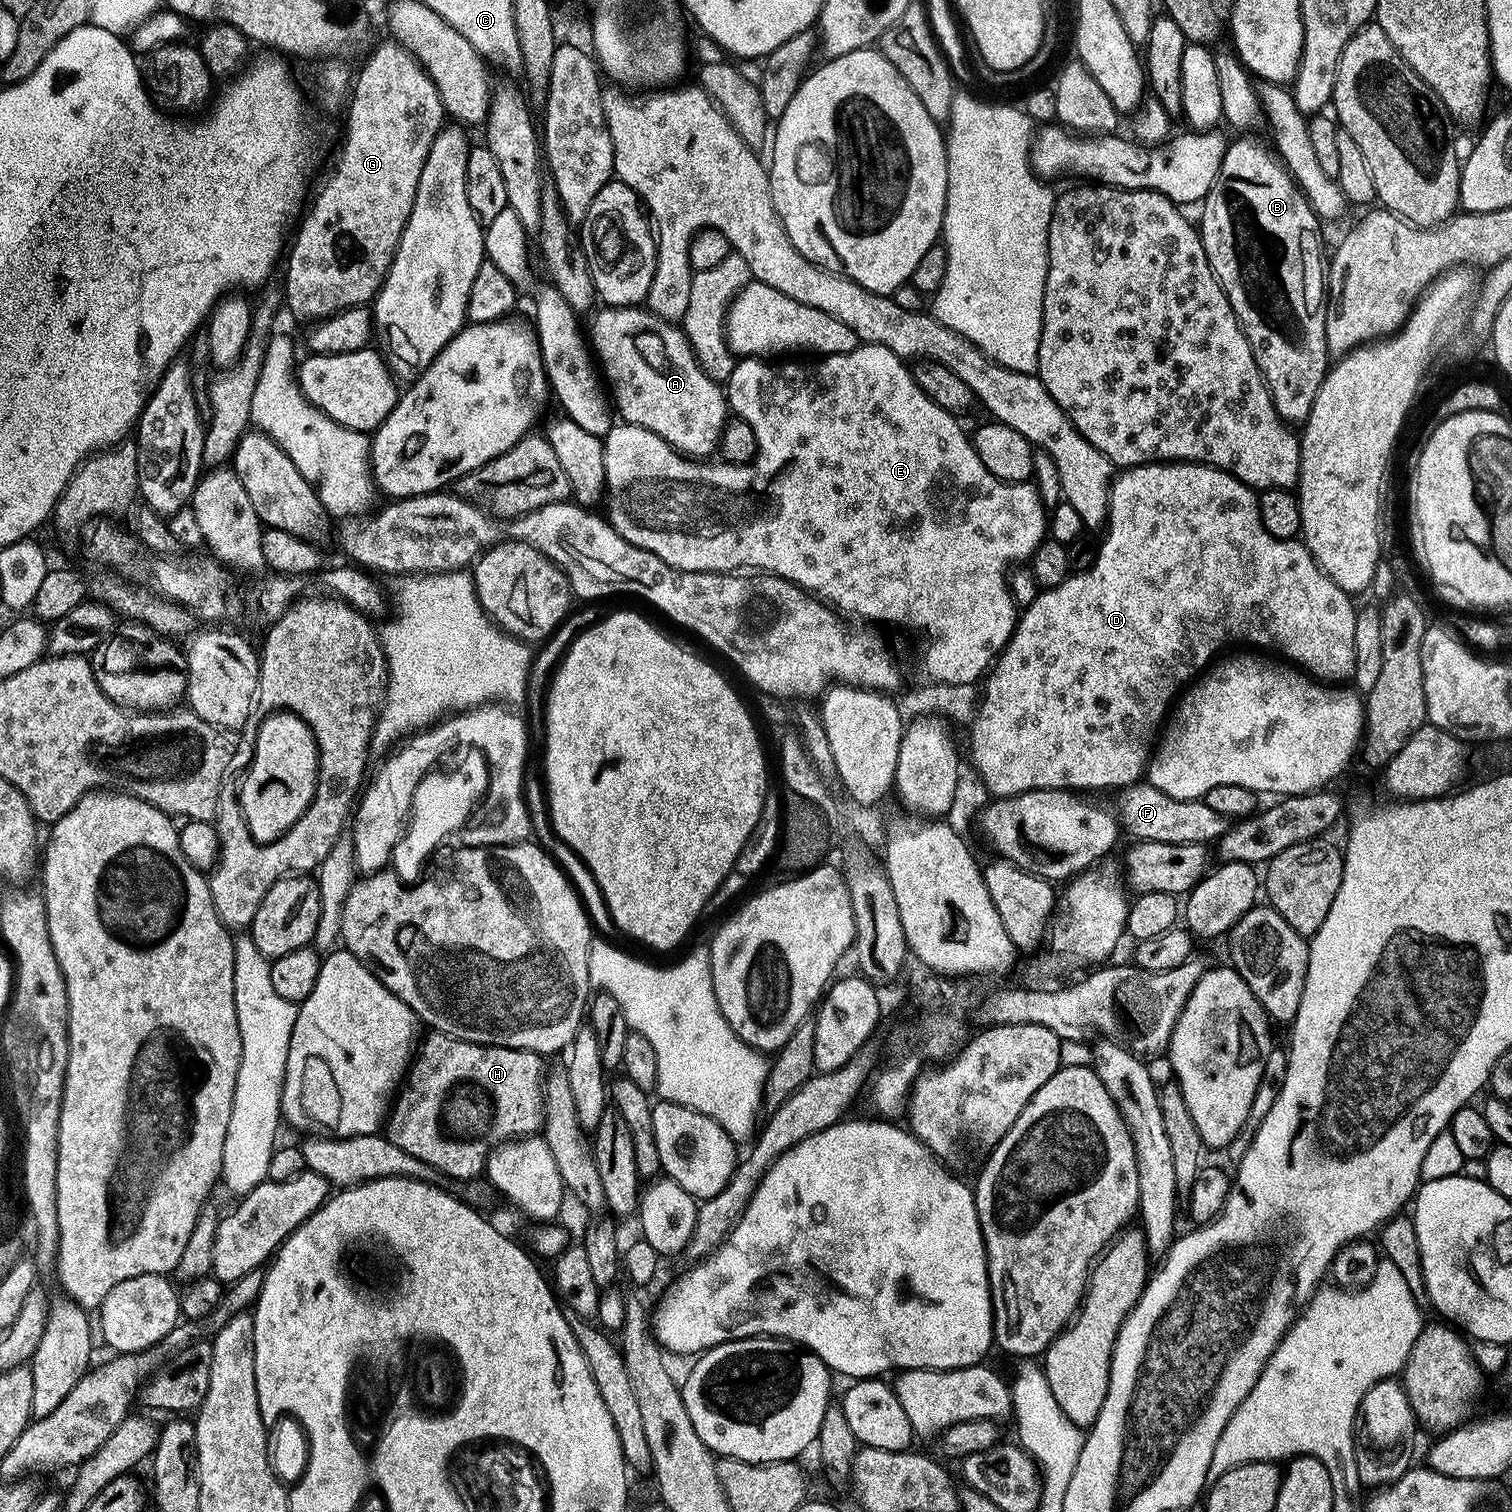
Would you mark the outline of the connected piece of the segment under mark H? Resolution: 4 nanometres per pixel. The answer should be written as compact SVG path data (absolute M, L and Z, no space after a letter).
M429 1031L427 1035L419 1045L386 1117L386 1135L394 1146L426 1162L437 1173L445 1172L456 1180L472 1180L487 1169L488 1156L493 1148L513 1138L541 1131L544 1122L545 1061L540 1053L521 1048L475 1044L434 1031Z

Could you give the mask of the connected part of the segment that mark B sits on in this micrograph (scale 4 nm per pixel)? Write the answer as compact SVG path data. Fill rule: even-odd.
M1241 135L1241 140L1232 140L1229 143L1226 154L1222 158L1222 166L1218 170L1218 178L1214 178L1214 186L1204 196L1202 207L1199 209L1200 220L1198 219L1198 231L1202 238L1202 246L1206 250L1206 258L1238 318L1240 328L1246 334L1250 342L1250 350L1254 354L1254 362L1262 374L1264 384L1268 388L1268 393L1272 396L1272 401L1276 407L1277 414L1281 420L1292 426L1303 425L1308 419L1310 410L1314 406L1314 398L1322 386L1324 377L1328 375L1330 367L1330 353L1326 346L1326 322L1324 321L1324 310L1326 307L1326 264L1322 259L1320 261L1320 226L1321 221L1313 212L1307 197L1297 187L1289 172L1279 159L1270 151L1267 143L1259 144L1256 140L1251 140L1250 135Z

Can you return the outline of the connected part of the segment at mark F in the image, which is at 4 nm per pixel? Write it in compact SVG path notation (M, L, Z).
M1147 782L1131 784L1119 796L1116 807L1119 825L1137 841L1170 842L1172 845L1210 844L1223 837L1232 825L1227 816L1215 813L1201 799L1174 800Z

